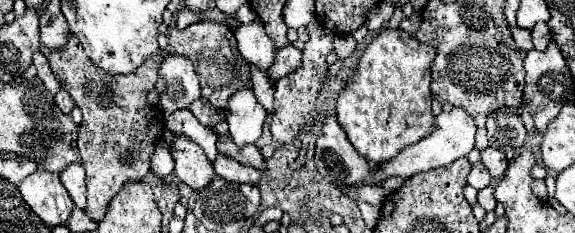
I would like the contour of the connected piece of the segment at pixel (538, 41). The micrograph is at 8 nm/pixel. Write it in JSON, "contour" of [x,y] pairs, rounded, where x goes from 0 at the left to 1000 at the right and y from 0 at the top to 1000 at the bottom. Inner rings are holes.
{"contour":[[[948,94],[930,103],[927,129],[923,129],[923,155],[927,155],[927,206],[930,206],[930,215],[951,206],[951,189],[955,189],[955,172],[958,172],[958,137],[955,137],[955,120],[951,120]]]}

